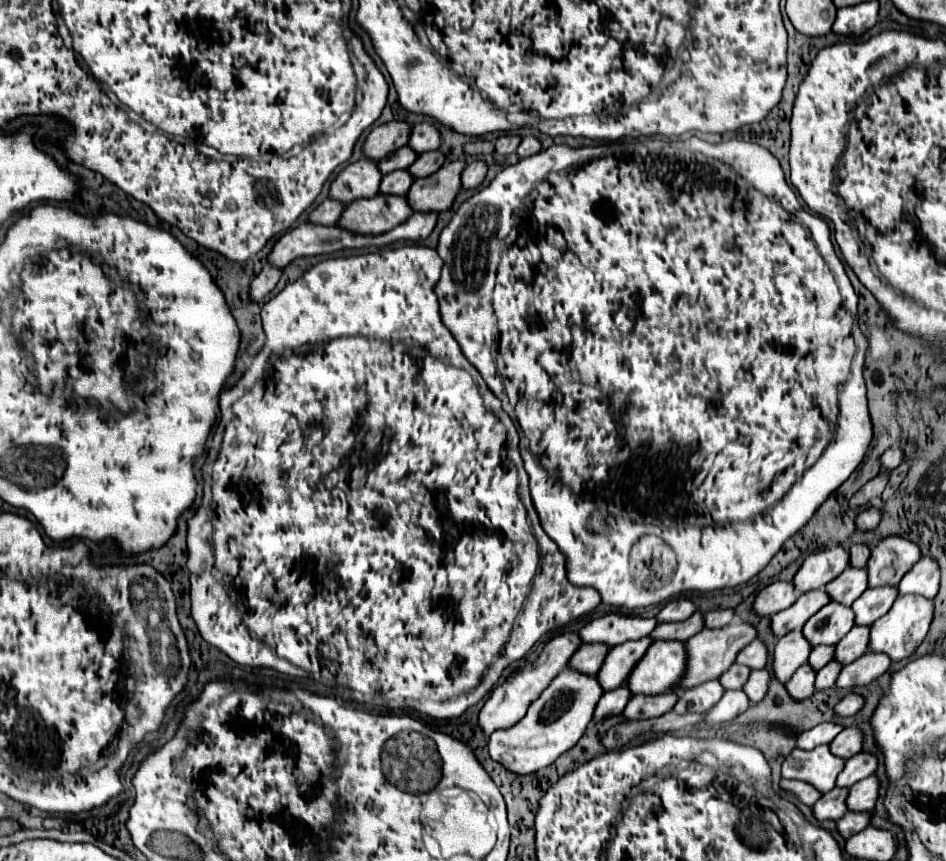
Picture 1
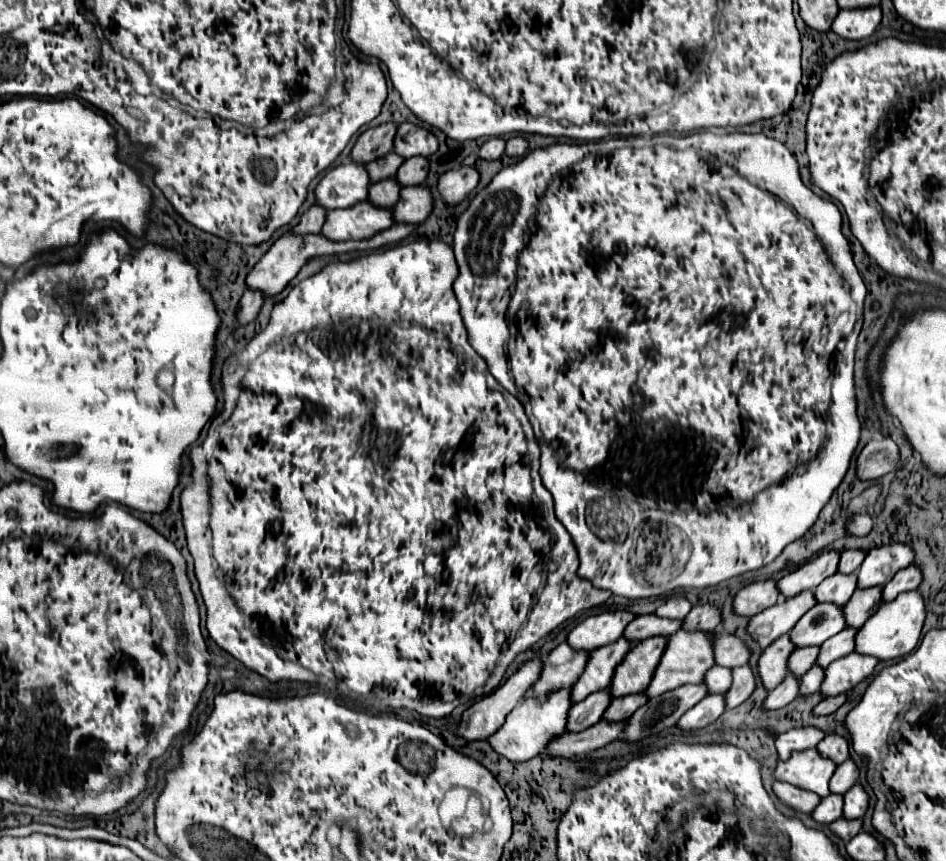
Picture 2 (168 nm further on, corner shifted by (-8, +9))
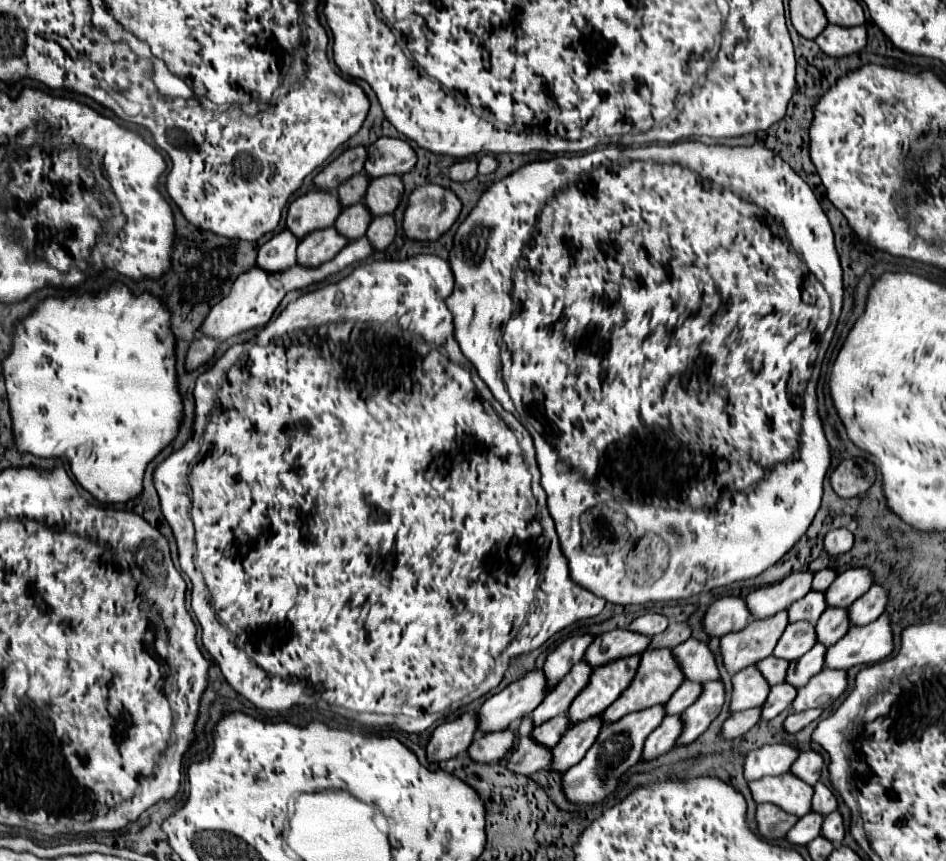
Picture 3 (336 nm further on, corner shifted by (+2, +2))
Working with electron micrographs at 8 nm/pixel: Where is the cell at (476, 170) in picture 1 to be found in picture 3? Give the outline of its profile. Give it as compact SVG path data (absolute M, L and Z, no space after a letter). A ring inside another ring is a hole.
M439 185L417 187L403 213L403 235L413 241L435 241L451 229L459 211L461 201L453 191Z

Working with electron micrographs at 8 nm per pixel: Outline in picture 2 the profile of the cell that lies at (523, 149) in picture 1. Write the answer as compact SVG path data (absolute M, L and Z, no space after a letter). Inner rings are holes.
M513 136L507 140L505 154L507 156L523 156L523 154L527 154L527 148L529 148L529 142L523 136Z

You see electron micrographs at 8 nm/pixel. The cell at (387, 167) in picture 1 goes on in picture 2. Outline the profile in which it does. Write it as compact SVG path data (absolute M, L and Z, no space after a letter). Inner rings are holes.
M389 152L387 156L369 162L365 168L369 170L371 182L377 182L377 180L383 180L383 178L391 178L391 176L399 170L399 166L401 166L403 162L405 162L403 156L397 156L395 152Z

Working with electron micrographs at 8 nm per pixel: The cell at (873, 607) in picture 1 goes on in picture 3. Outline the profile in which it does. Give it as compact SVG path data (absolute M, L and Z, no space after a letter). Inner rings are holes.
M825 609L823 615L819 617L819 621L815 623L815 635L817 635L817 643L831 647L835 645L835 641L839 641L849 629L847 623L847 609Z

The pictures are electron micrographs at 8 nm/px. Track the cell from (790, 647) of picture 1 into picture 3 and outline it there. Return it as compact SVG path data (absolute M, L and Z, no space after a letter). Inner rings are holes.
M747 667L739 671L739 675L735 675L731 681L733 681L731 703L729 703L731 713L759 707L767 697L769 687L767 683L763 683L763 675L759 675L755 667Z

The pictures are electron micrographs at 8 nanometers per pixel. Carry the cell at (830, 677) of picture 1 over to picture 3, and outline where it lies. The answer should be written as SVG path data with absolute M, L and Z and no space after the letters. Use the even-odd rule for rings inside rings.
M779 683L779 685L771 687L769 697L761 705L761 721L769 721L769 719L777 717L783 709L787 709L791 705L795 695L797 695L797 689L791 687L789 683Z

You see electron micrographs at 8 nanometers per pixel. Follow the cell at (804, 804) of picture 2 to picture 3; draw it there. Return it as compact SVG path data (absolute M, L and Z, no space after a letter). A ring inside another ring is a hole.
M765 803L757 805L755 821L757 821L757 831L763 839L777 841L787 835L787 831L795 825L797 819L793 815L787 815L785 811L779 811L779 807L771 807L769 803Z

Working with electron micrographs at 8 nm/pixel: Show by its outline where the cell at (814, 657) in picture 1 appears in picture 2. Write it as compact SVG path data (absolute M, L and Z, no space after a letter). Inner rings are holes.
M819 646L797 648L797 652L793 652L789 660L789 670L797 676L803 676L817 662L817 656L819 656Z

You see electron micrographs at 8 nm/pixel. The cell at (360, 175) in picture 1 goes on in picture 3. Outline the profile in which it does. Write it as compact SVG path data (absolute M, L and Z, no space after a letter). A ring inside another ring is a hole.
M309 191L289 205L285 227L297 239L303 239L315 229L333 227L339 213L341 213L341 207L339 207L339 201L335 199L335 193Z

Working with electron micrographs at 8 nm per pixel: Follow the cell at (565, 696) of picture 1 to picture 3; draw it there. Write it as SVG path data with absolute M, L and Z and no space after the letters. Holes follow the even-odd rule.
M511 729L491 735L475 735L467 753L475 763L495 763L507 755L515 745L515 735Z

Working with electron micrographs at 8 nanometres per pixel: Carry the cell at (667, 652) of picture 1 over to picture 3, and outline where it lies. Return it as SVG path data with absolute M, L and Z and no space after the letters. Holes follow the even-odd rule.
M633 655L627 659L617 659L599 669L593 669L587 687L573 699L567 711L569 725L601 715L629 687L631 679L635 677L637 665L639 657Z

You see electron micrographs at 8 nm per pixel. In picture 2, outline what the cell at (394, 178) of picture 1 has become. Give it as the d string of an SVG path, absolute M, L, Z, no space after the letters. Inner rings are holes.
M385 178L369 186L369 200L373 200L373 204L391 208L399 200L399 190L401 190L401 184L397 182L397 178Z

